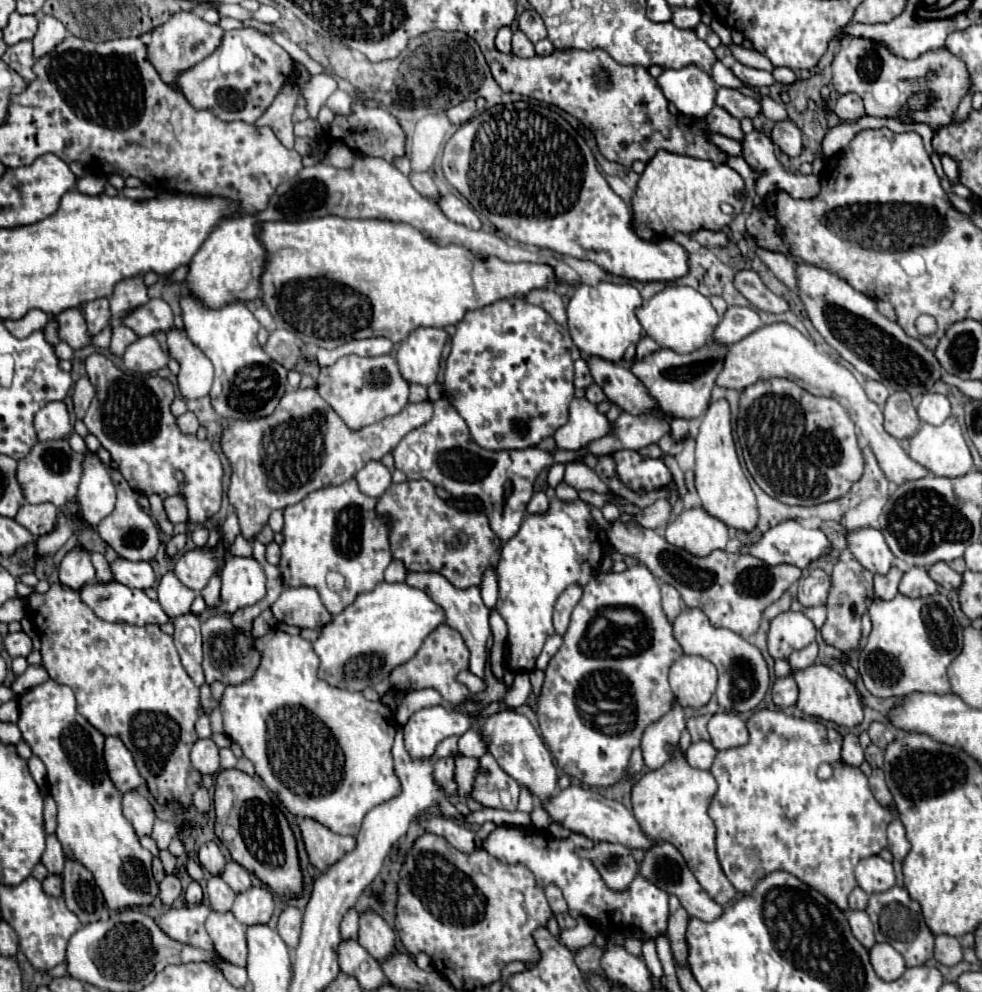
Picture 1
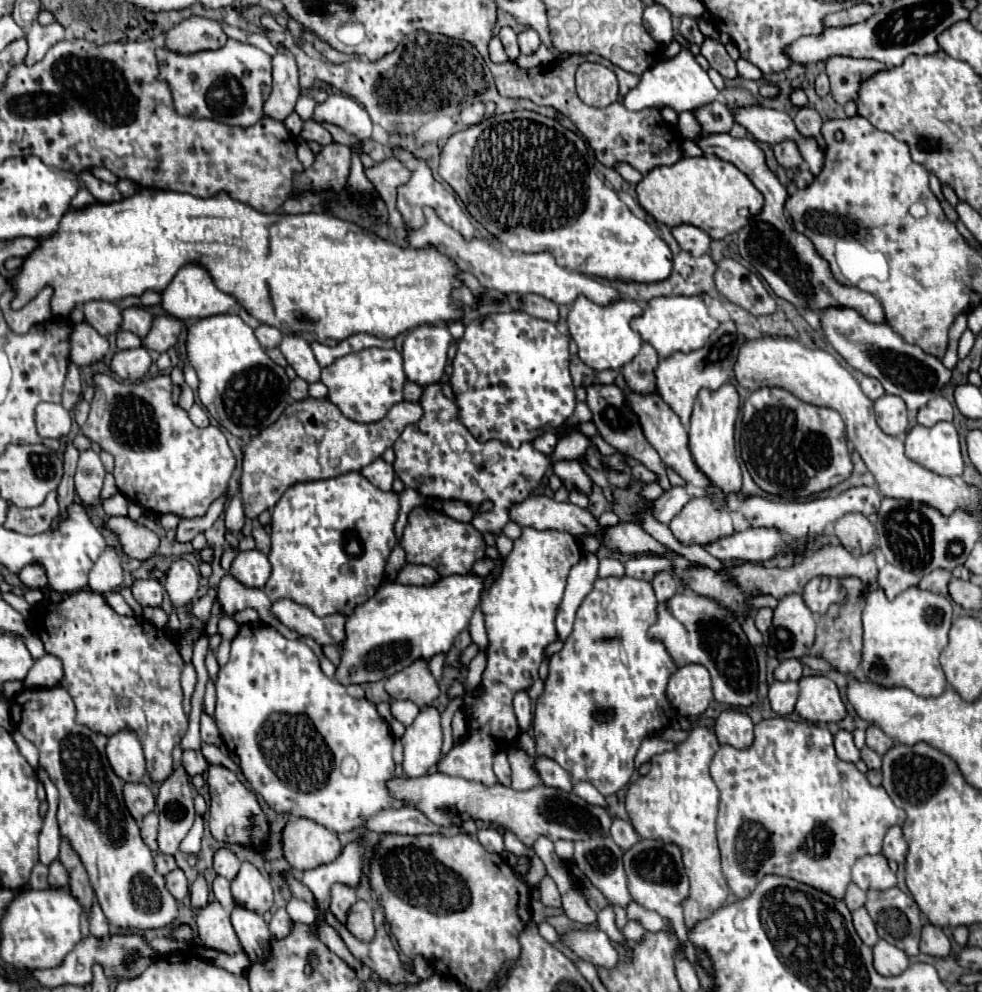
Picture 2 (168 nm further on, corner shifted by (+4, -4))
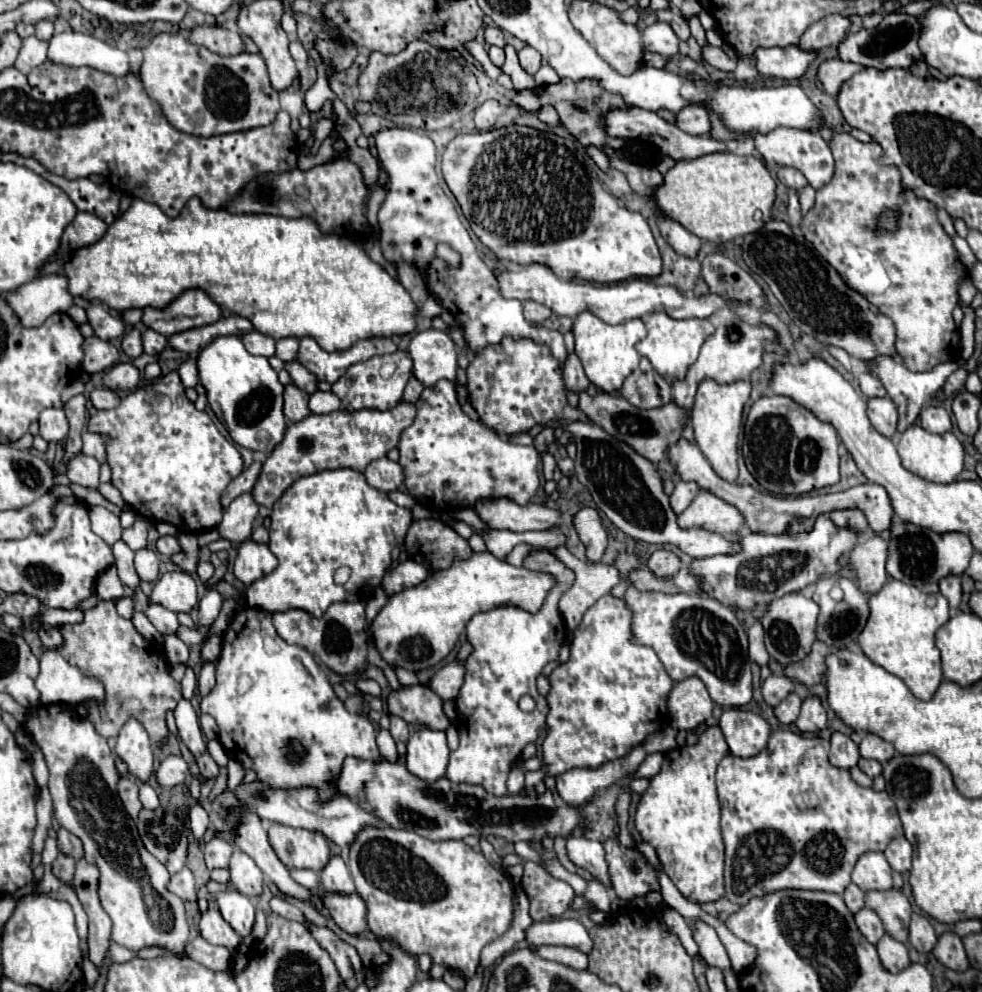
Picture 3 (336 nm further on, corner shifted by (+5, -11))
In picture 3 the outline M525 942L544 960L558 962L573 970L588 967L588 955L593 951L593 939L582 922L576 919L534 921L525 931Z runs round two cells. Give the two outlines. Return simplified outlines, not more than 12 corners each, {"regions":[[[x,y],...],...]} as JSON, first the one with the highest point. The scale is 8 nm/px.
{"regions":[[[576,919],[534,921],[525,942],[589,955],[593,939]],[[529,945],[544,960],[573,970],[588,967],[588,955],[565,946]]]}

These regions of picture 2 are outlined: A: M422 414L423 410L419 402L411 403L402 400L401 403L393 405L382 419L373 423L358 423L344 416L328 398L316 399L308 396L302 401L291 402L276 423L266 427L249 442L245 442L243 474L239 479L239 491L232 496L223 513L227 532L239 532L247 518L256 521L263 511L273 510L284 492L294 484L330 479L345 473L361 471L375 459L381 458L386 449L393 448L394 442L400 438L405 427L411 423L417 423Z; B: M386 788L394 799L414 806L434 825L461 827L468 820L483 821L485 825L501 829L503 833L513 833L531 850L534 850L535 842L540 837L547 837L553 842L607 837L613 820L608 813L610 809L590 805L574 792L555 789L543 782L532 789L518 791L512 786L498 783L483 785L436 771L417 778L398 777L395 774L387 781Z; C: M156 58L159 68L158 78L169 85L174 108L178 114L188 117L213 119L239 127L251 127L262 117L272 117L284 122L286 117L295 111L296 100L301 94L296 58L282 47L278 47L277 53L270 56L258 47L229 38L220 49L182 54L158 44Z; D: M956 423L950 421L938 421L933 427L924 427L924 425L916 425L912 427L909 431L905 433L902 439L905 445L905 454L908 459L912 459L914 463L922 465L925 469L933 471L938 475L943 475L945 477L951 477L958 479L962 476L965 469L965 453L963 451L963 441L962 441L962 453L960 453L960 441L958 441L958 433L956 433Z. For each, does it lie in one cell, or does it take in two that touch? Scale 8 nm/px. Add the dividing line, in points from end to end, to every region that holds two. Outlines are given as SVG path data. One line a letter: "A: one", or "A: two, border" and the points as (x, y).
A: two, border (239, 490), (243, 504), (246, 518)
B: one
C: two, border (272, 56), (271, 87), (262, 108), (265, 116)
D: one

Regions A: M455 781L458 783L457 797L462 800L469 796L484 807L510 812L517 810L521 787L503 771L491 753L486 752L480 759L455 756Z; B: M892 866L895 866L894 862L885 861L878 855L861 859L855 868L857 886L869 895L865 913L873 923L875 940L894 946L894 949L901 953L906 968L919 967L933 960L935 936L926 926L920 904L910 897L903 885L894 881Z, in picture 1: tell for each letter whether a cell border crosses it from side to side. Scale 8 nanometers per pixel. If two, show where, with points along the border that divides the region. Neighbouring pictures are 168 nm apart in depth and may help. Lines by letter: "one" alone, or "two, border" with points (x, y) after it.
A: two, border (479, 759), (479, 769), (473, 777), (472, 790), (469, 795)
B: two, border (896, 884), (882, 892), (873, 892), (869, 896)

